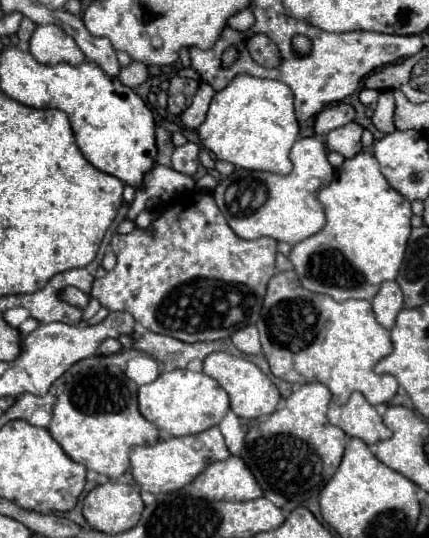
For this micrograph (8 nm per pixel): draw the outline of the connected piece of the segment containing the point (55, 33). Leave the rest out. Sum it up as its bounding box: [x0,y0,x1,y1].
[30,24,84,66]

